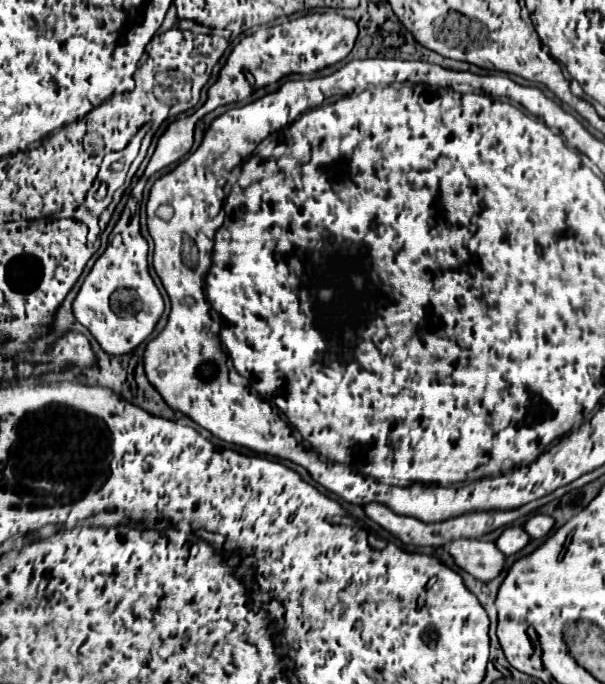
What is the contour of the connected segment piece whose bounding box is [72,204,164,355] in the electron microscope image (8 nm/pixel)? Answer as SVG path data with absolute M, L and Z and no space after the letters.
M127 204L119 219L110 235L110 245L96 259L72 305L74 317L110 355L122 355L136 349L152 333L164 313L162 295L148 271L148 243L140 233L138 205Z

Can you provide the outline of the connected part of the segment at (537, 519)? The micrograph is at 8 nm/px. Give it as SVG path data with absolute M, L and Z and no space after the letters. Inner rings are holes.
M534 515L528 519L528 523L524 525L526 533L532 537L532 539L544 539L554 527L554 519L550 515Z

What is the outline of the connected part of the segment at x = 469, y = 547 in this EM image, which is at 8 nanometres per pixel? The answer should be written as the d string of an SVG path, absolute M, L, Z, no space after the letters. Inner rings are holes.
M460 539L446 545L456 565L482 583L496 579L506 563L506 555L494 543L482 539Z

